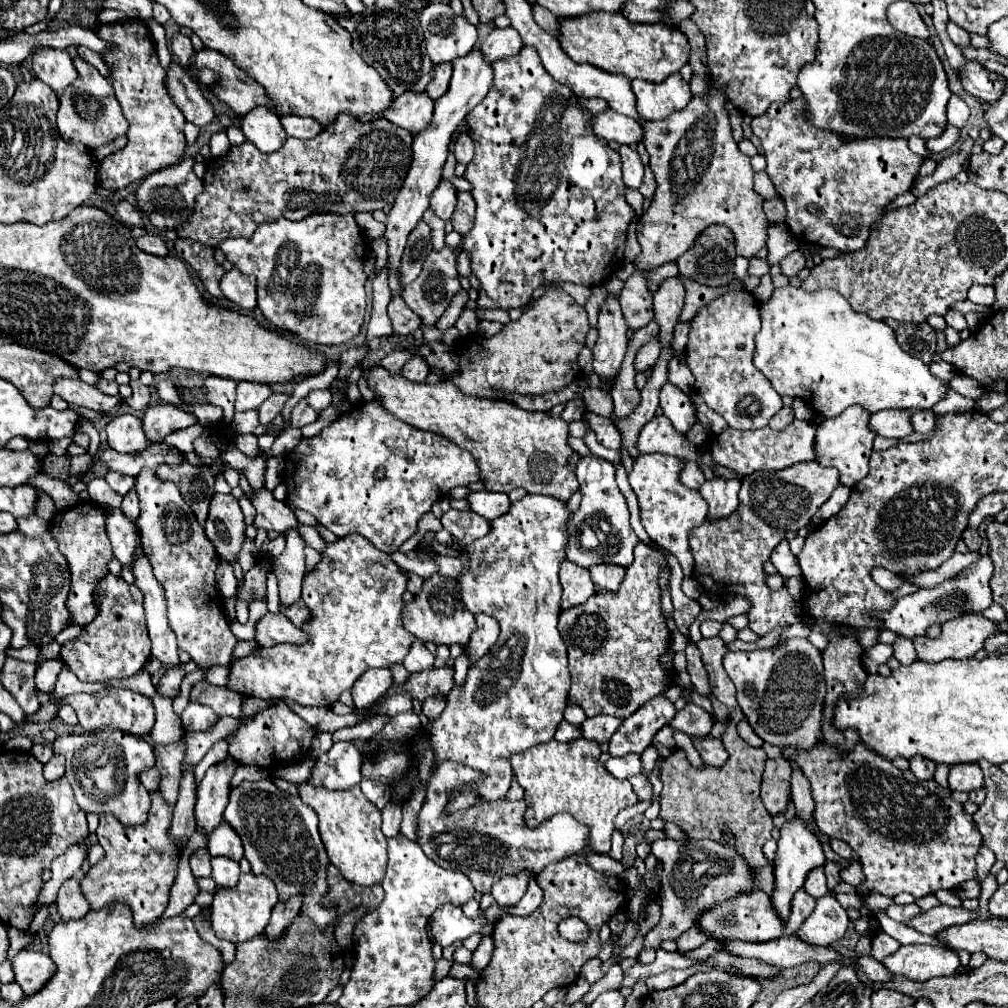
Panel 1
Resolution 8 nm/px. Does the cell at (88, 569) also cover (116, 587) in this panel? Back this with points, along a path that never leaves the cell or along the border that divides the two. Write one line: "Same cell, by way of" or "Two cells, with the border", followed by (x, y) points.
Two cells, with the border (86, 627), (98, 615), (97, 604), (95, 603), (95, 589), (97, 583), (104, 576), (107, 576), (107, 573), (109, 572)

